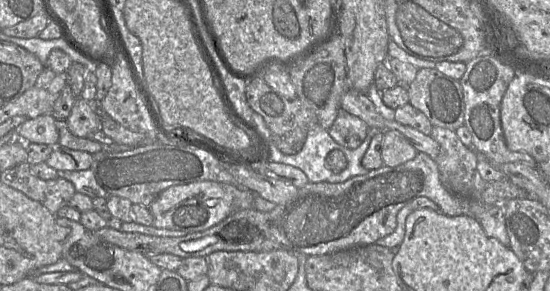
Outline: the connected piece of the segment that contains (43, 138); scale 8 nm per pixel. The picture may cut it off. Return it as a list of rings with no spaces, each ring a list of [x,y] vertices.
[[[51,113],[27,119],[17,128],[17,139],[25,143],[58,145],[59,133],[55,121]]]

